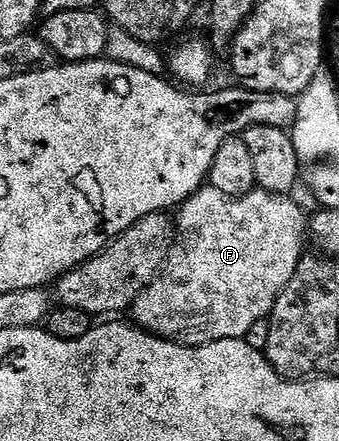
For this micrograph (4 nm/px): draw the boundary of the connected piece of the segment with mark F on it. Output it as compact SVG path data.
M208 185L201 188L201 190L196 191L191 198L188 199L187 202L182 203L179 210L176 212L175 215L175 231L176 231L176 238L173 241L173 250L169 252L169 258L165 260L165 266L162 267L161 271L157 275L156 279L153 280L152 283L149 284L149 287L140 297L137 298L136 301L133 302L131 308L131 315L134 315L136 326L146 330L149 332L150 335L156 335L159 339L172 339L174 343L184 343L186 347L202 347L203 345L207 345L208 343L214 343L215 341L227 341L228 339L242 339L246 338L246 335L249 330L252 329L253 326L256 325L257 322L268 320L270 311L273 310L273 303L275 300L280 297L285 291L285 286L289 284L291 280L295 277L295 273L297 272L297 266L299 265L299 261L303 258L303 250L301 251L301 246L304 245L305 239L307 243L307 215L305 219L305 215L301 212L301 207L297 203L292 203L289 200L289 197L286 197L284 194L281 193L274 193L272 191L267 191L264 189L254 189L249 192L248 195L242 195L240 197L230 197L224 195L223 193L219 193L215 188L210 187Z

